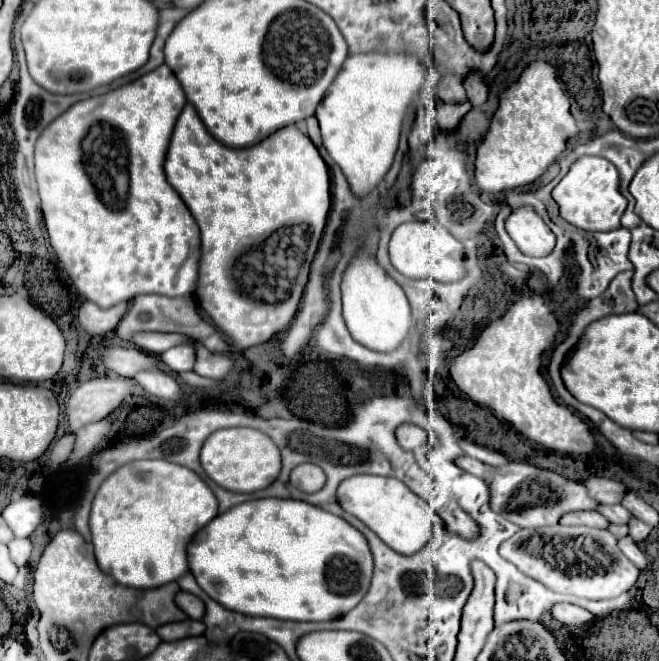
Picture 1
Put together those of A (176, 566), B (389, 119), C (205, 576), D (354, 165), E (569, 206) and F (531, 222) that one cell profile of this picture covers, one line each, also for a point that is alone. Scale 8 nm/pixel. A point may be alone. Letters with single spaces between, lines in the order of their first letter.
A
B D
C
E
F

